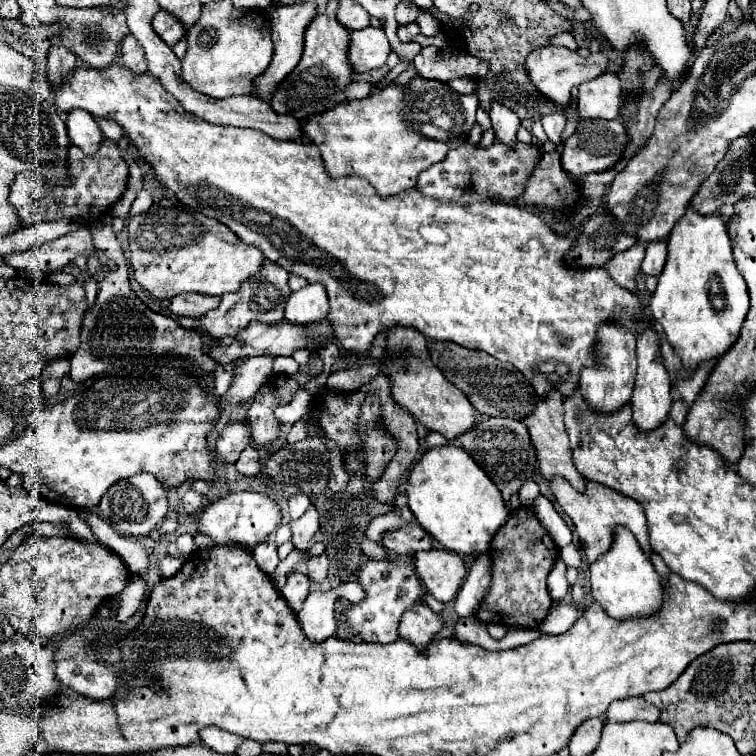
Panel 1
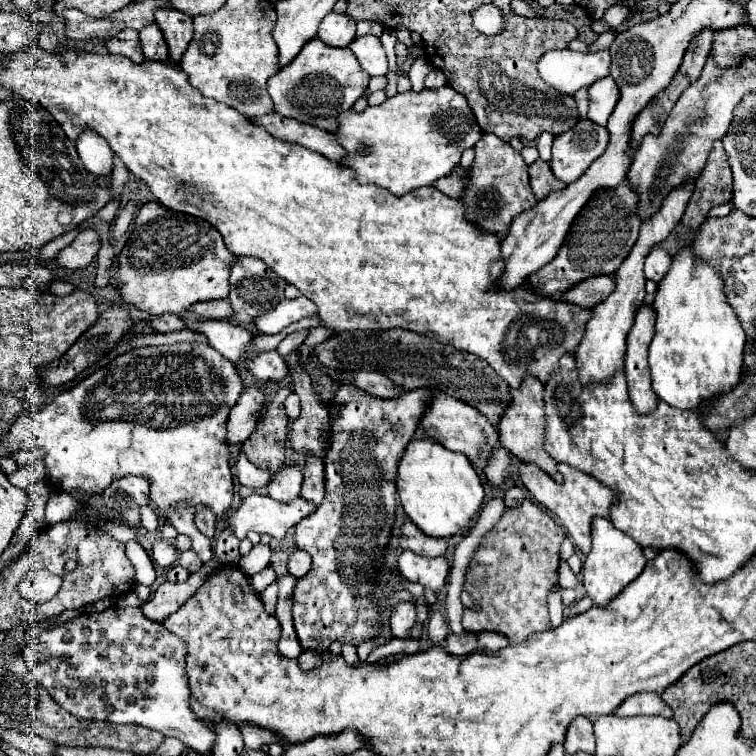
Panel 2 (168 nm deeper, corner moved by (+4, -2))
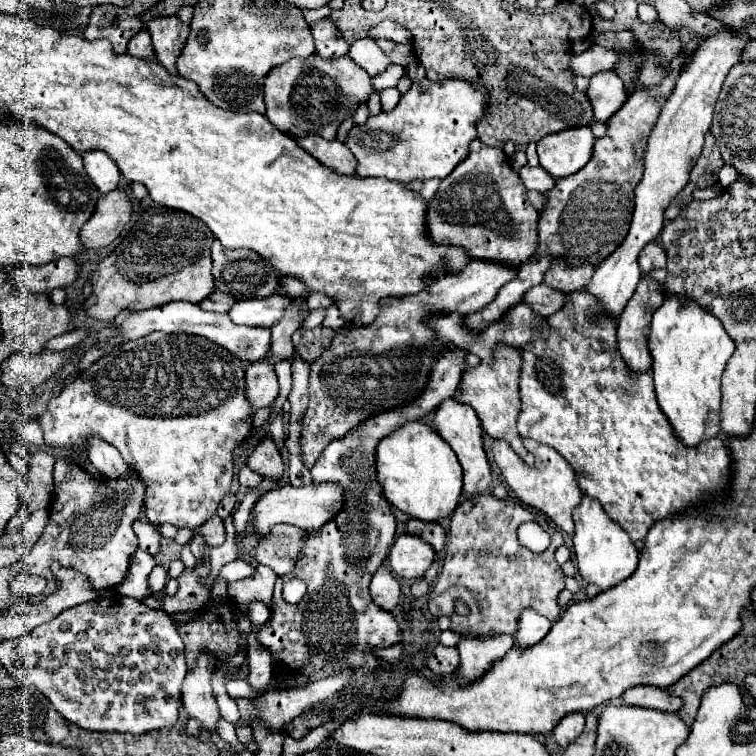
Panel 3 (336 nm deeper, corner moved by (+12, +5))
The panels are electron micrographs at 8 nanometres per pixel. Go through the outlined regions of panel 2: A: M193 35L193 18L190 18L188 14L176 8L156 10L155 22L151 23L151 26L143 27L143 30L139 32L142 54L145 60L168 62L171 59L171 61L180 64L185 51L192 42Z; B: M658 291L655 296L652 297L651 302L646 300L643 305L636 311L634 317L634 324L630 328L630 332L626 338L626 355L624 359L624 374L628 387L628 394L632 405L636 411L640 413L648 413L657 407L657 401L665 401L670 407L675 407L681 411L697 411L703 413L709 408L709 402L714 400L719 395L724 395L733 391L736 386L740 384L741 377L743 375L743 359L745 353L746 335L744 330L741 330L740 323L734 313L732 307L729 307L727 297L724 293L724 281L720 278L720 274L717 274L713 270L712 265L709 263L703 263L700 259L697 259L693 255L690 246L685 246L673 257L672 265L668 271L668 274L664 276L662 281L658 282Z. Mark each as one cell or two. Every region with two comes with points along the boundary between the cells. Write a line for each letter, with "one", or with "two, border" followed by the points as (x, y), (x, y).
A: two, border (155, 22), (164, 39), (169, 58)
B: two, border (651, 301), (655, 311), (654, 334), (648, 347), (647, 361), (651, 386), (659, 399)

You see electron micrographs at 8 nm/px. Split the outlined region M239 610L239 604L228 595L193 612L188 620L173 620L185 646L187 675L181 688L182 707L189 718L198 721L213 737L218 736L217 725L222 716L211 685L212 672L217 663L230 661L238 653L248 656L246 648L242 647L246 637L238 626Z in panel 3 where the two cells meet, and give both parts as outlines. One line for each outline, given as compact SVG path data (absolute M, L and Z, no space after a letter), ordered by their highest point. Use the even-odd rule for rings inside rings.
M229 595L218 601L211 601L207 606L192 613L188 620L173 620L174 626L184 642L184 656L187 671L196 667L196 660L201 655L212 657L217 663L232 660L238 653L248 656L246 648L242 647L246 637L238 626L239 604Z
M201 655L196 660L196 667L187 671L182 684L182 707L189 718L194 718L204 730L213 737L218 736L217 725L222 719L221 712L213 693L211 678L217 660Z

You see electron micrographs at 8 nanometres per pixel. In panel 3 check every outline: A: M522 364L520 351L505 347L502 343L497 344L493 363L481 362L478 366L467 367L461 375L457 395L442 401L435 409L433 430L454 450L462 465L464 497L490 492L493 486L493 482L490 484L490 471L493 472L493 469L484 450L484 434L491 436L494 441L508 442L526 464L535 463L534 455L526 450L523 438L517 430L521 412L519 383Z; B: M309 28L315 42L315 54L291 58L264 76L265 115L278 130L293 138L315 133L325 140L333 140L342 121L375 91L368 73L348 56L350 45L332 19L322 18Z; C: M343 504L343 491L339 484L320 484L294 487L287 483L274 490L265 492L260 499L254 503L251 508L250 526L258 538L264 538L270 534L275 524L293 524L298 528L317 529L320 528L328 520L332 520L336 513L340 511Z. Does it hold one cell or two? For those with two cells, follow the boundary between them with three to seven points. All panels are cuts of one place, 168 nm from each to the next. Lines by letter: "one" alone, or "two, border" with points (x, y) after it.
A: two, border (456, 396), (475, 412), (485, 433)
B: two, border (315, 53), (323, 59), (347, 54)
C: one

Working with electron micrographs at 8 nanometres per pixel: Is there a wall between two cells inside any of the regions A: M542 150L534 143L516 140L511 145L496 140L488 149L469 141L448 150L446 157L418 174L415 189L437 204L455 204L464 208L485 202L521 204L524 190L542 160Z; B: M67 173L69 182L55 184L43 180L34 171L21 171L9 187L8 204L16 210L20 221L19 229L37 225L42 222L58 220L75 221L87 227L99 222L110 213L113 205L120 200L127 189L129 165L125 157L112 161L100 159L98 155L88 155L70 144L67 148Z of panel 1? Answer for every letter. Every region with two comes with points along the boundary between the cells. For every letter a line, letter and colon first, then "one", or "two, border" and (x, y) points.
A: one
B: one

